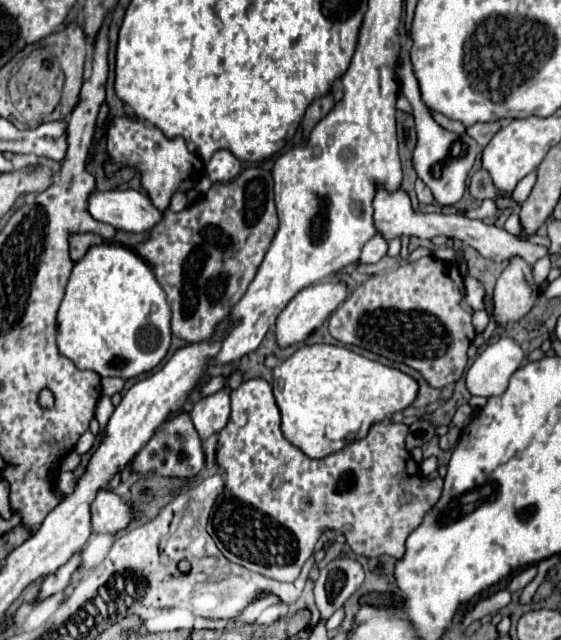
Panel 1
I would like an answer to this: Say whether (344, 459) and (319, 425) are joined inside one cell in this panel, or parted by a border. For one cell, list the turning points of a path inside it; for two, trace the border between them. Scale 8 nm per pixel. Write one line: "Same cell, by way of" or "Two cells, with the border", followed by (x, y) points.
Two cells, with the border (281, 417), (280, 429), (284, 437), (312, 459), (322, 459), (326, 455), (340, 451), (348, 443), (364, 439), (364, 437), (367, 437), (370, 427)

